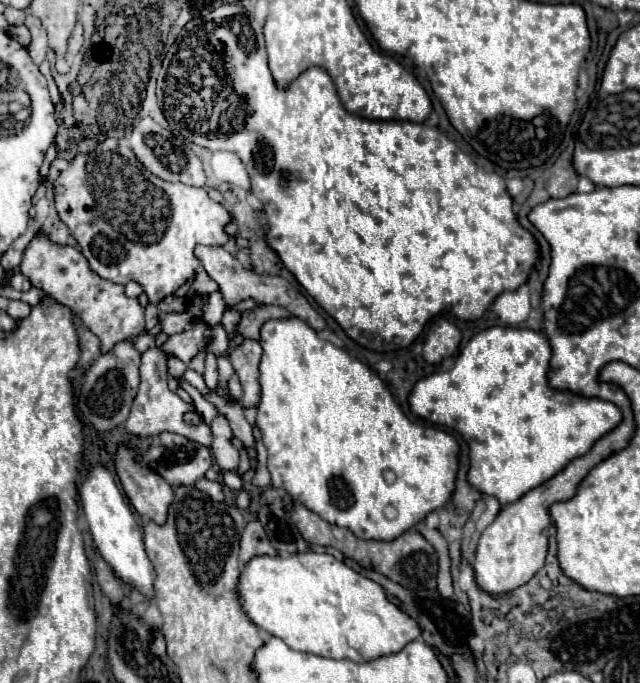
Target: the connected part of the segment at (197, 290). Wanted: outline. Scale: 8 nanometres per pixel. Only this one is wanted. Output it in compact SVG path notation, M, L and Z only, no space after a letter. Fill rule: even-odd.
M201 270L201 272L195 276L193 284L189 286L187 298L191 298L191 296L199 296L199 294L205 294L205 292L213 292L213 290L217 290L217 284L207 276L205 270Z

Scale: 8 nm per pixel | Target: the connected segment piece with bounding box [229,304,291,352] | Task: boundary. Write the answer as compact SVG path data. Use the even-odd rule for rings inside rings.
M259 304L259 306L255 306L255 308L251 308L251 310L245 310L245 312L241 314L241 320L239 320L235 332L229 334L229 342L231 342L229 352L231 352L233 346L235 346L235 344L233 344L235 336L259 340L259 328L261 328L263 322L267 322L267 320L271 320L271 318L289 318L289 316L291 316L291 314L287 312L287 308L283 308L283 306L273 306L273 304Z

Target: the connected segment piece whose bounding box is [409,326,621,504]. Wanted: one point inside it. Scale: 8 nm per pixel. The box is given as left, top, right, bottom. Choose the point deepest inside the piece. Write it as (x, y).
(520, 431)

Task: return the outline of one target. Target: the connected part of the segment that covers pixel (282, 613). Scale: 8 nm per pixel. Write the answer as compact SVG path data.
M297 552L285 558L279 554L253 556L241 570L237 594L241 598L241 608L257 628L281 638L293 650L325 658L349 658L353 662L367 662L383 654L399 652L407 642L419 638L421 634L417 622L395 604L391 604L379 584L361 576L329 554Z

